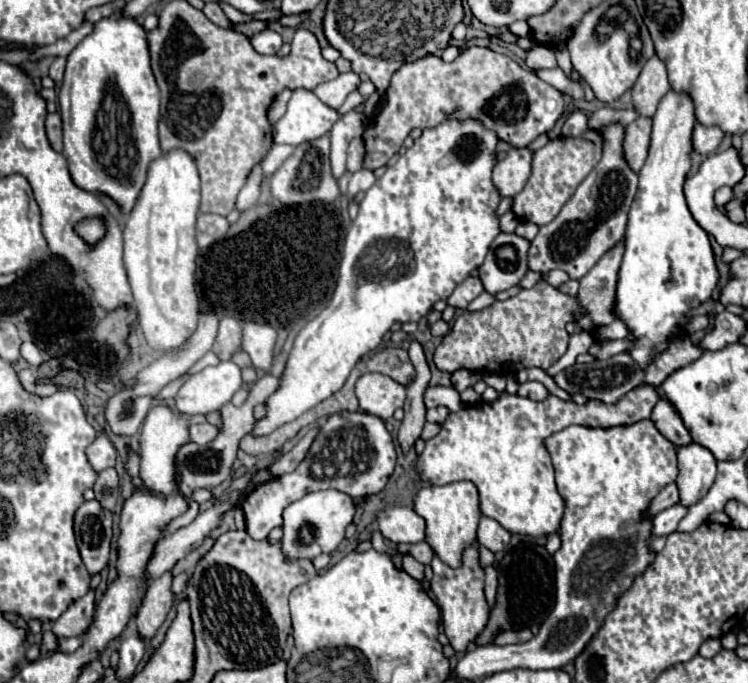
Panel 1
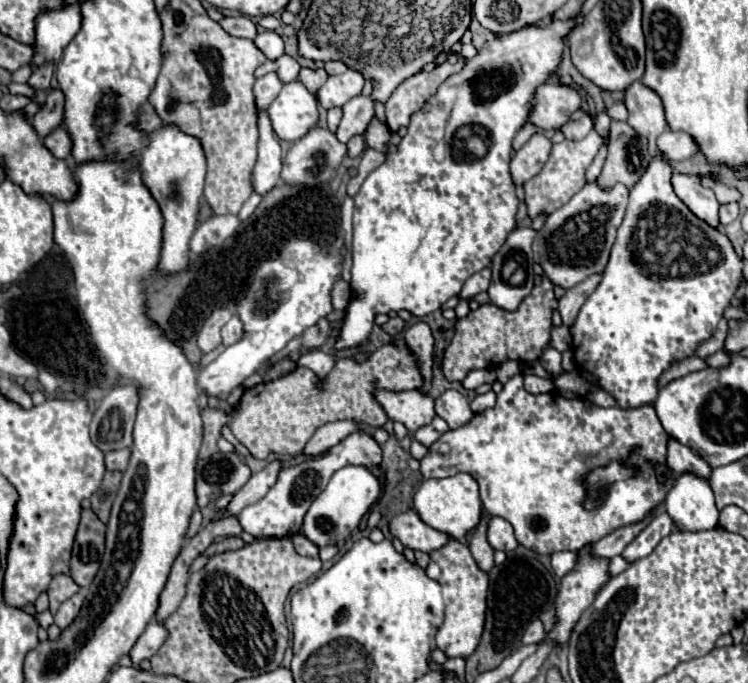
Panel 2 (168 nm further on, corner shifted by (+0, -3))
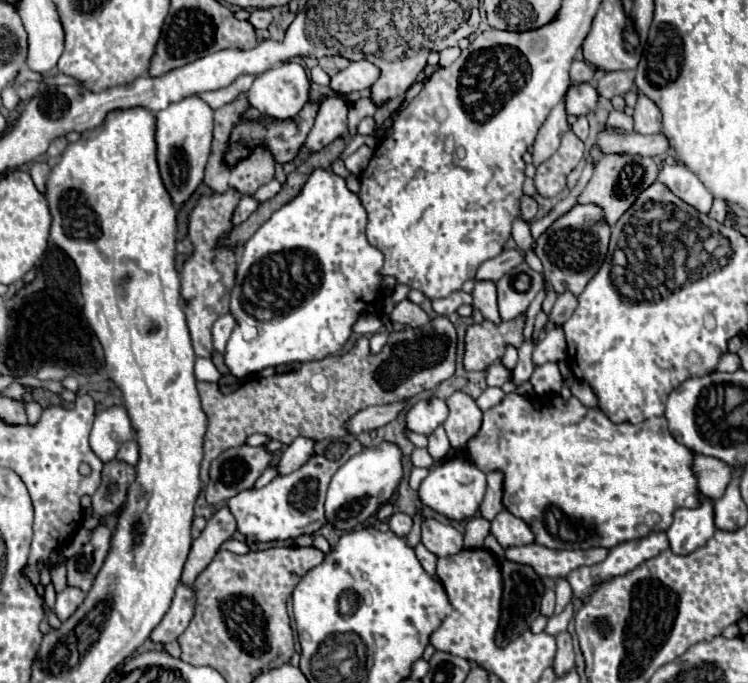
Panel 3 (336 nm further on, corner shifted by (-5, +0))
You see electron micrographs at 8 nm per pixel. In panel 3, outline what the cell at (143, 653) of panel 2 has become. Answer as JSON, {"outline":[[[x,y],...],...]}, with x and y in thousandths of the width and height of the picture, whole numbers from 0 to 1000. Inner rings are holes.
{"outline":[[[241,852],[235,861],[227,893],[219,899],[214,914],[203,922],[201,934],[206,940],[217,940],[217,943],[235,937],[251,919],[251,914],[259,902],[259,884],[262,884],[259,861]]]}

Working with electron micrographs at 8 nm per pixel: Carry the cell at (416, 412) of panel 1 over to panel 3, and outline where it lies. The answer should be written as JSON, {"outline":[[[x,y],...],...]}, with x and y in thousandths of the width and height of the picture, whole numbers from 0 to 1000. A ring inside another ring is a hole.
{"outline":[[[540,436],[521,457],[521,469],[532,469],[537,474],[545,474],[551,480],[559,480],[559,477],[570,474],[570,469],[575,469],[575,466],[572,466],[572,460],[559,445],[553,445],[545,436]]]}

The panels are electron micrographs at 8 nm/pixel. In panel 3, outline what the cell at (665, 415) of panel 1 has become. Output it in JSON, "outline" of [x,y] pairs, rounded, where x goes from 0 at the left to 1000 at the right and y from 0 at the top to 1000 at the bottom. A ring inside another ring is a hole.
{"outline":[[[928,668],[928,691],[936,720],[949,732],[960,732],[979,700],[979,682],[949,668]]]}

